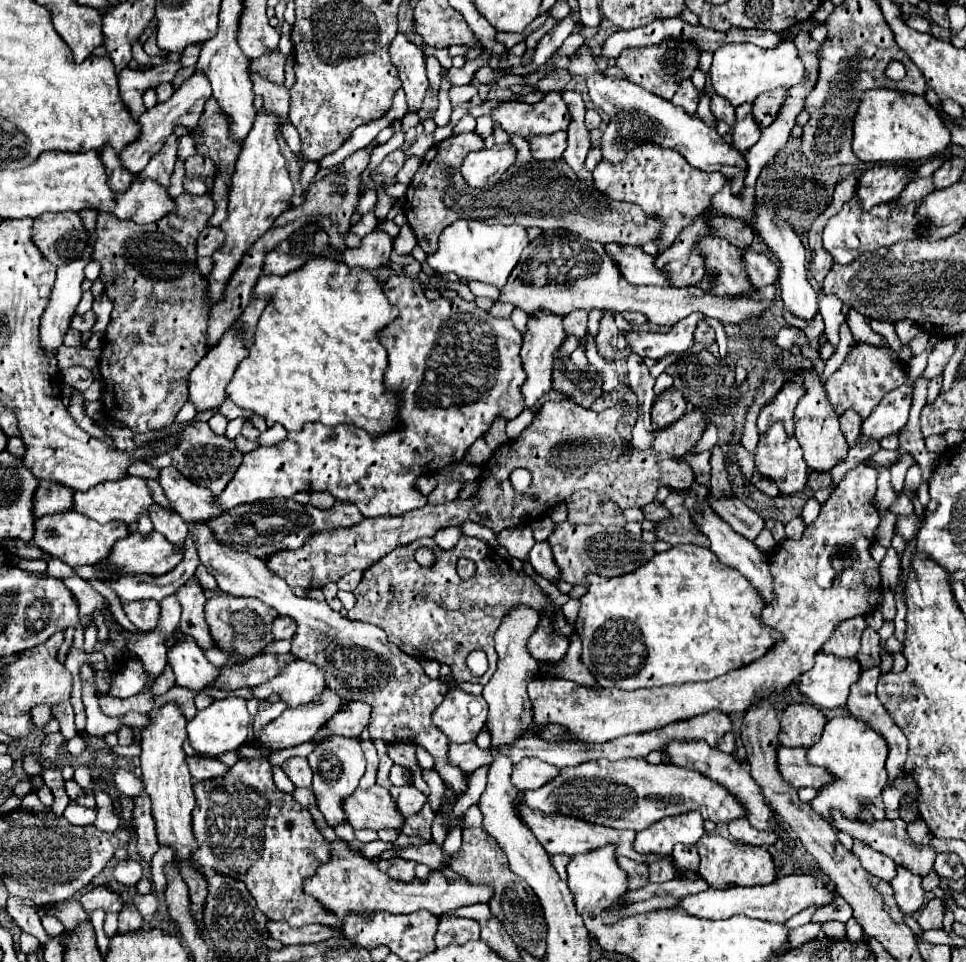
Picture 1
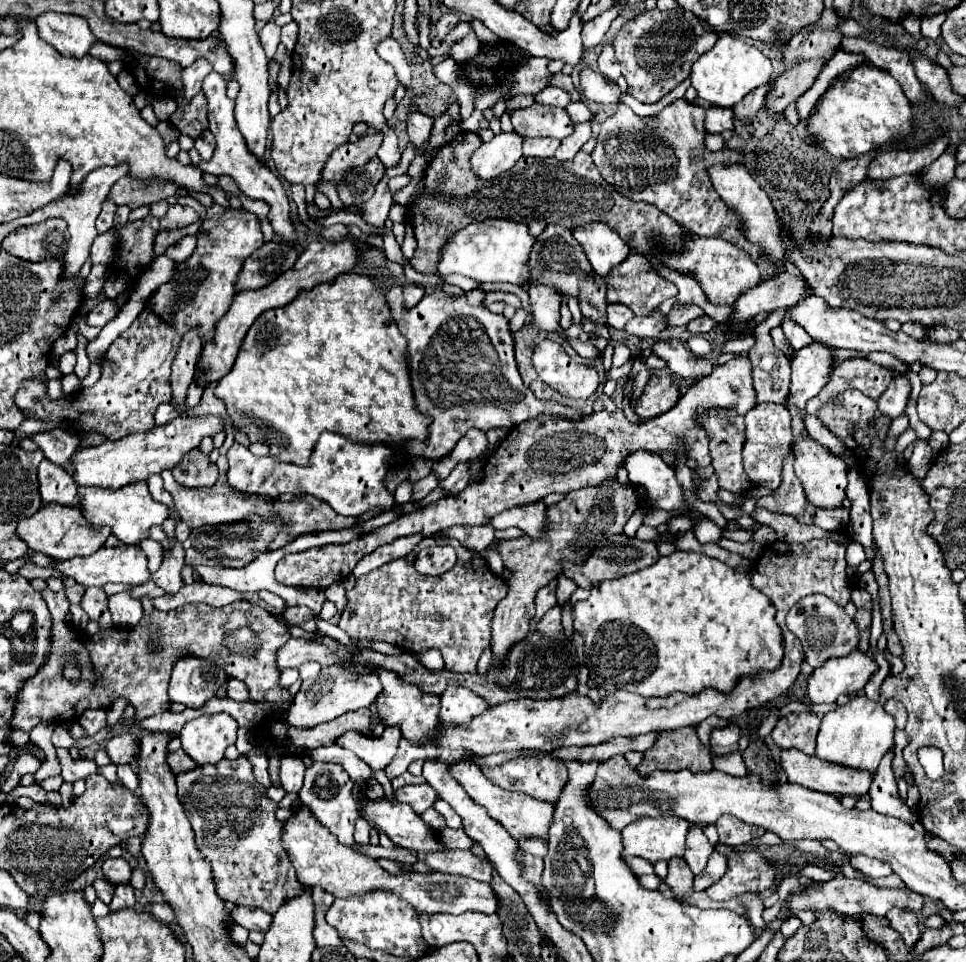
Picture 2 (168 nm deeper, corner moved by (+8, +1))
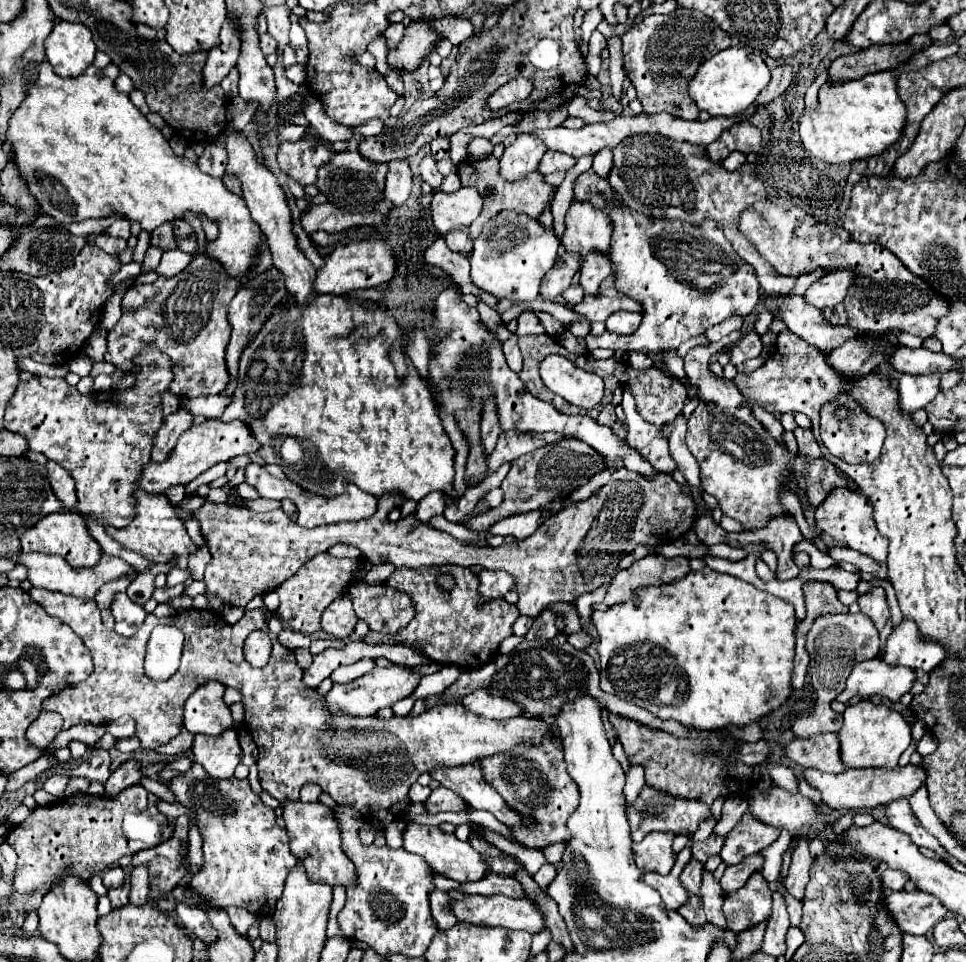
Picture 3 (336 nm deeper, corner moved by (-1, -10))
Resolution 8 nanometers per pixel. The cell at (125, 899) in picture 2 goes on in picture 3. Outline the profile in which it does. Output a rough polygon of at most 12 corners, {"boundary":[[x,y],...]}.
{"boundary":[[134,866],[130,904],[148,900],[148,868]]}

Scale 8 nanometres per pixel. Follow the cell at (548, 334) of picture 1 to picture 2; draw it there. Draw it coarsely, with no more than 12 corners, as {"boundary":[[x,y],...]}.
{"boundary":[[531,285],[531,325],[559,331],[561,295]]}

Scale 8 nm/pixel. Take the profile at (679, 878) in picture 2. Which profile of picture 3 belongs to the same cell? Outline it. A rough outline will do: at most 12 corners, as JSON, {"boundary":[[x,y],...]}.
{"boundary":[[690,896],[678,912],[688,924],[706,924],[702,902]]}

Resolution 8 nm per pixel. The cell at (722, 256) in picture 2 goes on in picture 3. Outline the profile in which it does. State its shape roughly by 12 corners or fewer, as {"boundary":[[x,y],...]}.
{"boundary":[[608,200],[630,336],[592,348],[662,354],[760,302],[722,228]]}

